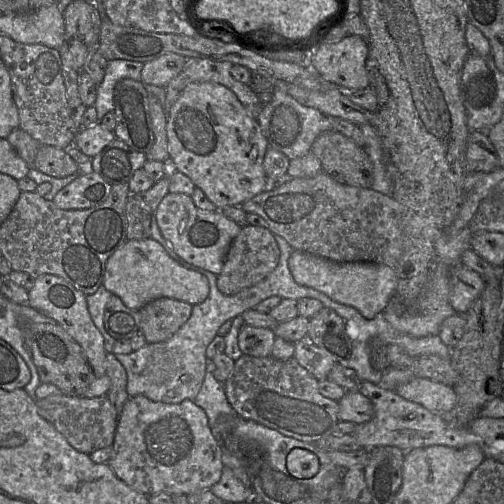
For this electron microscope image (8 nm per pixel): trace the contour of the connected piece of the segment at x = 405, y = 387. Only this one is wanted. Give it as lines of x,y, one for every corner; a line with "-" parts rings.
414,376
410,381
397,386
395,392
436,413
447,413
456,404
456,393
451,386
424,377

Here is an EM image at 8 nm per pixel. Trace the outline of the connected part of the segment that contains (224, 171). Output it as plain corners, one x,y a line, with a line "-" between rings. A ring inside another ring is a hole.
213,82
191,83
167,112
168,150
177,171
191,179
220,209
240,206
265,191
263,160
268,143
237,96

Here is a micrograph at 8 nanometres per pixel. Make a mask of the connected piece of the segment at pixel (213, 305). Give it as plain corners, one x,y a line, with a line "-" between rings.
273,235
274,239
278,245
280,255
277,266
274,270
266,276
262,281
255,284
254,286
245,288
233,295
225,295
221,293
217,287
217,275
185,262
183,267
188,270
192,270
204,275
210,287
210,292
208,297
202,303
193,305
192,313
187,322
168,340
159,343
147,343
145,346
139,350
132,351
128,354
115,354
116,358
121,362
125,368
127,374
127,392
130,397
142,395
149,398
152,401
163,402
168,404
177,404
186,399
192,400
197,406
201,407
208,416
209,426
211,427
213,435
216,437
219,446
222,450
222,462
224,465
230,467
236,476
241,480
241,482
250,489
252,493
252,499
255,501
260,501
257,499
252,489
250,488
249,477
242,465
240,459
234,454
228,451
225,444
225,436
228,436
229,430
232,426
232,419
236,417
236,412
229,403
223,383
217,381
211,371
207,371
207,357
206,349
214,337
218,334
220,326
228,320
232,320
238,315
241,315
244,311
248,309
254,309
257,304
263,301
266,298
271,296
278,296
281,299
290,298
292,292
306,292
309,291
309,288
298,285
293,279
292,274
288,267
289,256
292,252
292,247
287,243
285,239
281,236

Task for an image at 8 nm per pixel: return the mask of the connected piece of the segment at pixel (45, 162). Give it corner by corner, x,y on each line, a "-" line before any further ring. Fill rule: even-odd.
42,145
37,152
33,167
56,177
63,178
79,172
79,164
64,149
52,145

